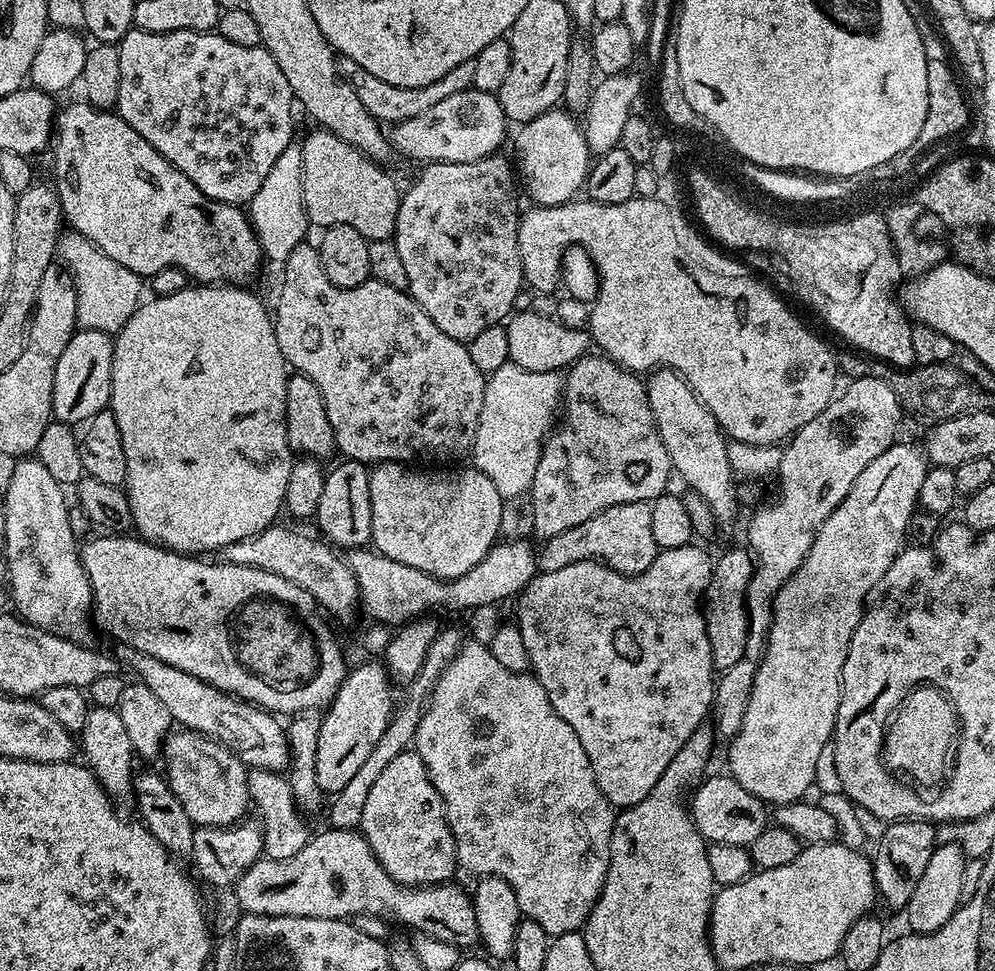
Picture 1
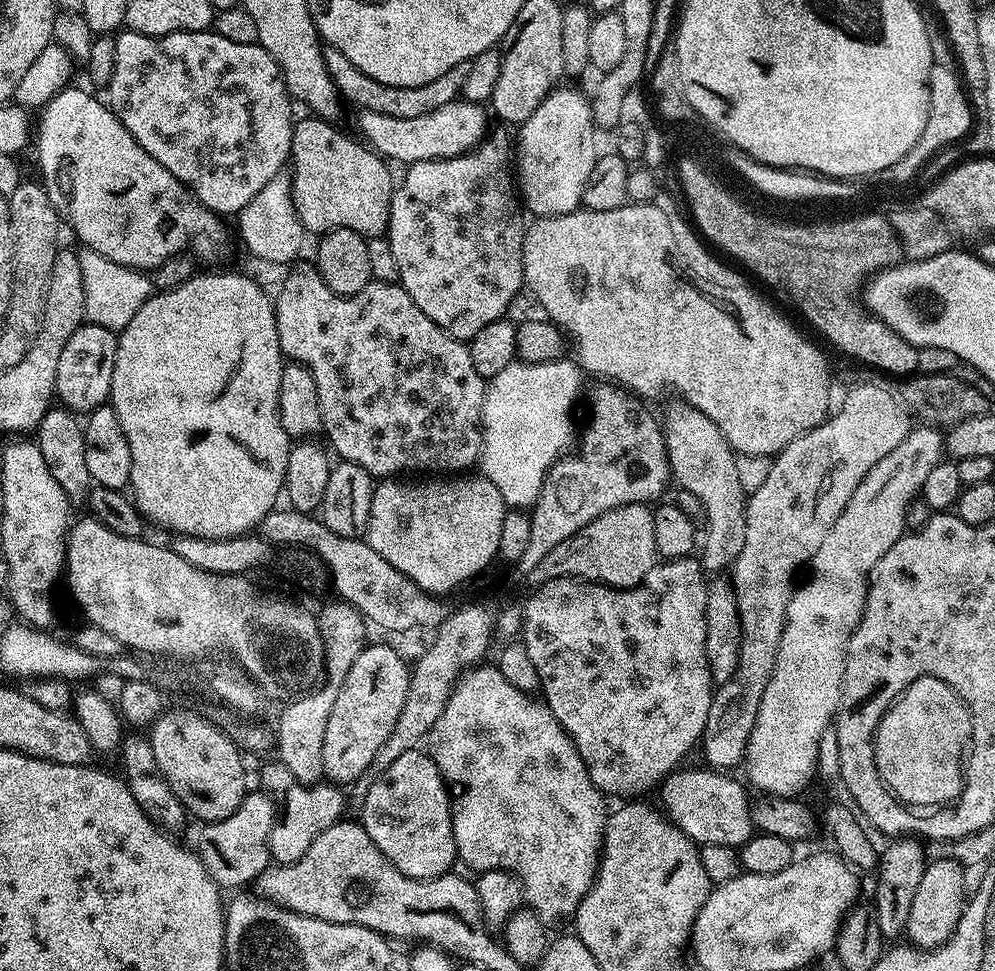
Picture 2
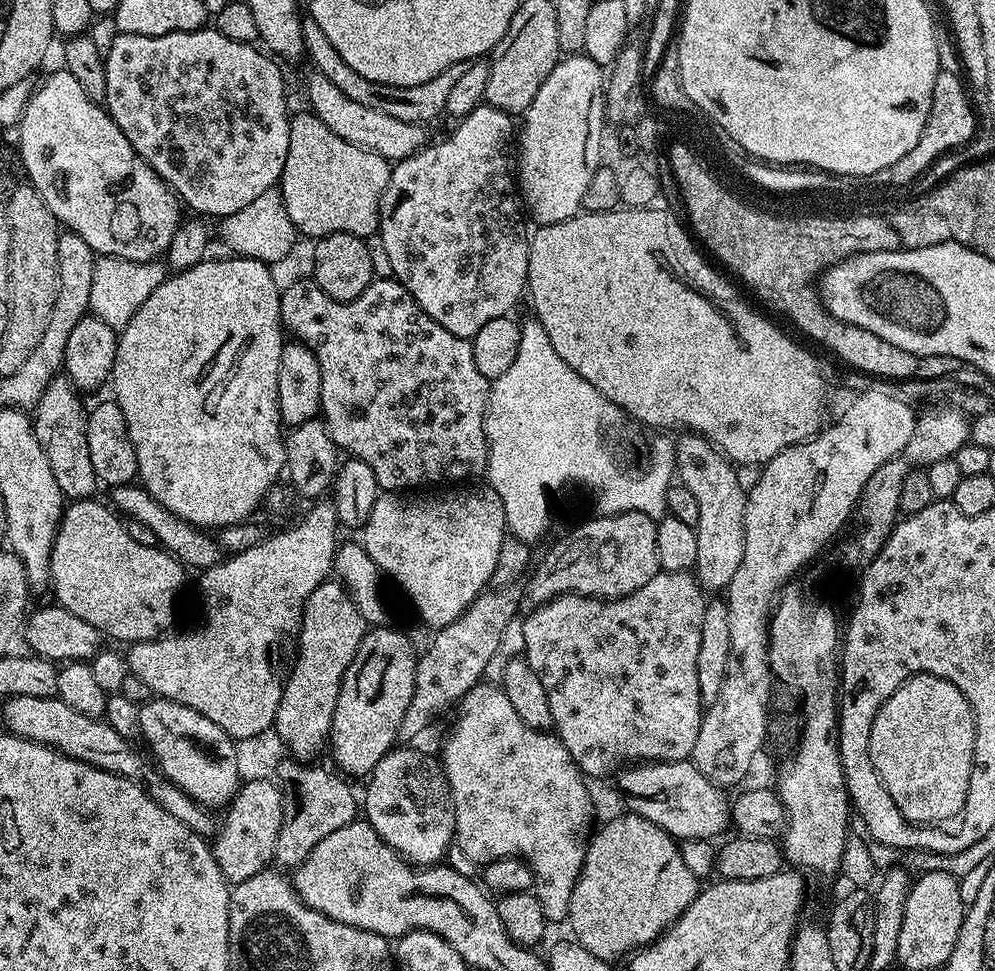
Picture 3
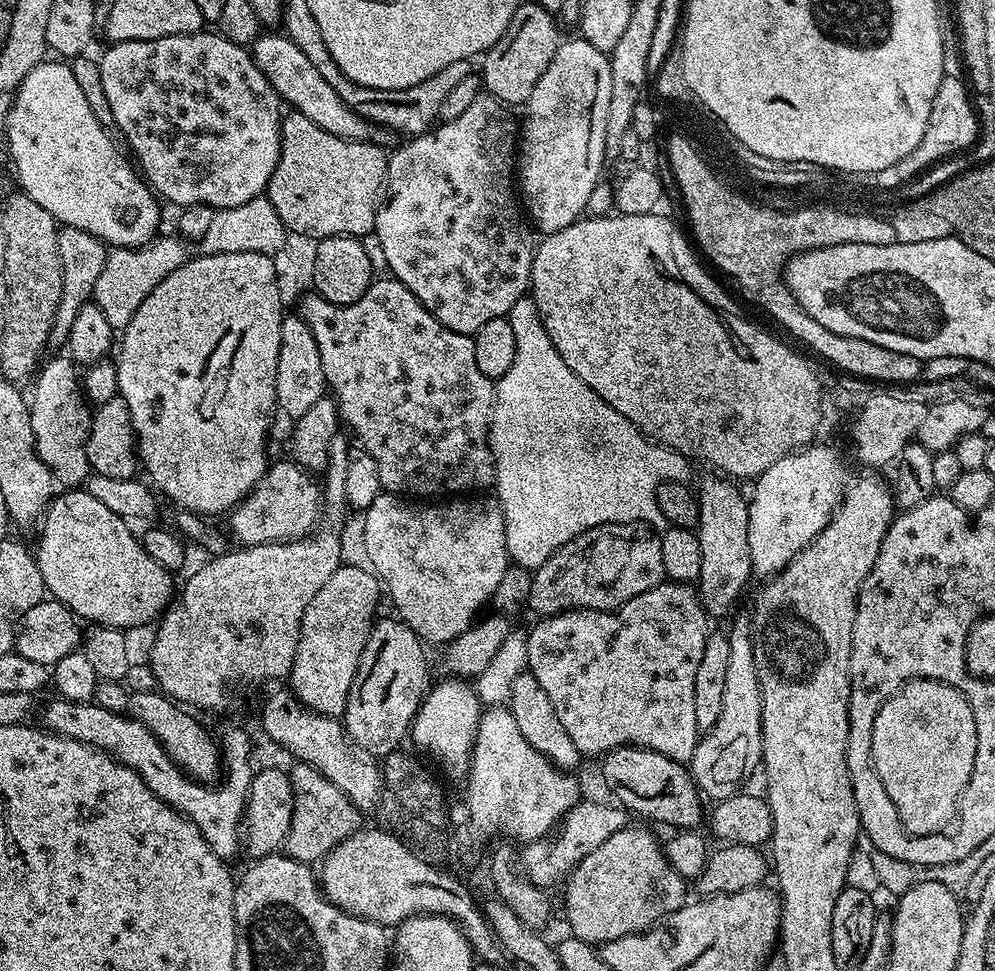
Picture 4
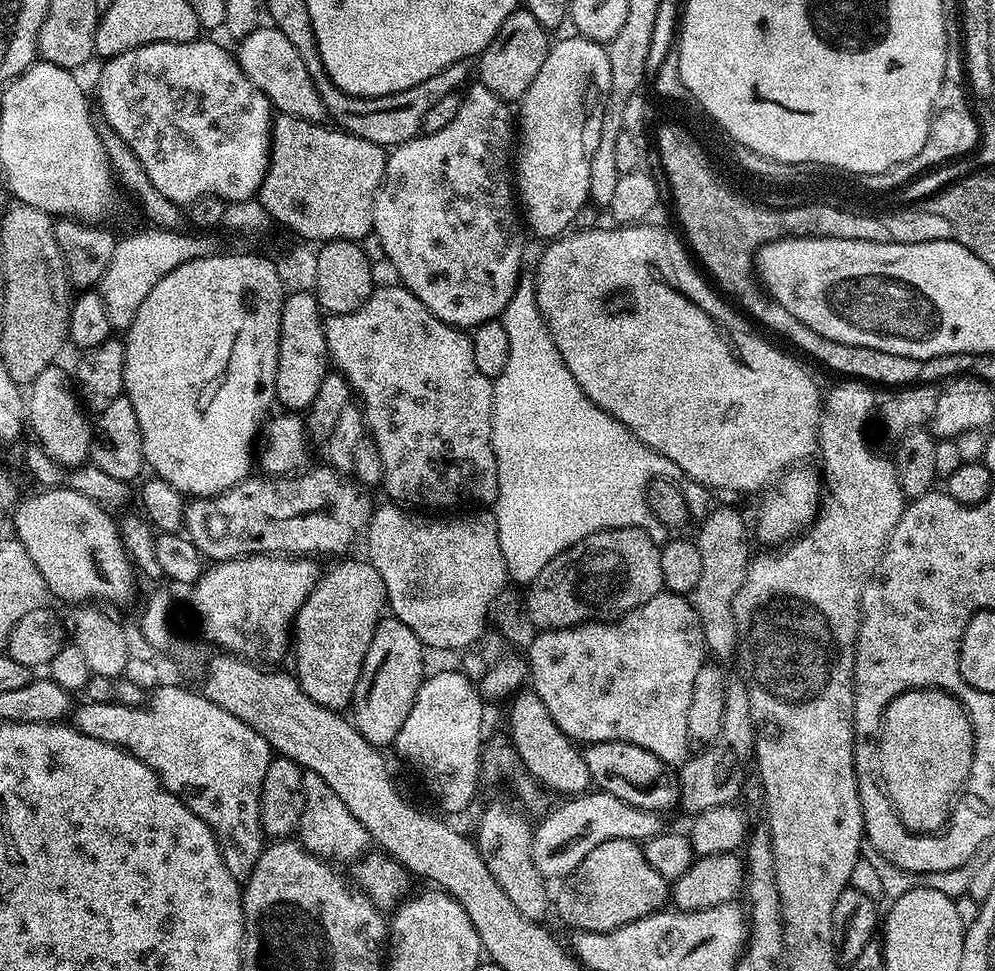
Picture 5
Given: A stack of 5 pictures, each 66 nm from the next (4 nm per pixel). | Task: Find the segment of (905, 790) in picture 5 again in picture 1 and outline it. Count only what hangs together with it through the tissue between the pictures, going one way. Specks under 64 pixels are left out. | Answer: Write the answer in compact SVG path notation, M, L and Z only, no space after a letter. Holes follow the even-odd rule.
M921 685L904 700L889 723L884 738L885 764L891 771L904 772L900 774L922 784L941 783L948 768L946 758L948 756L949 759L958 727L959 717L952 701L939 688Z

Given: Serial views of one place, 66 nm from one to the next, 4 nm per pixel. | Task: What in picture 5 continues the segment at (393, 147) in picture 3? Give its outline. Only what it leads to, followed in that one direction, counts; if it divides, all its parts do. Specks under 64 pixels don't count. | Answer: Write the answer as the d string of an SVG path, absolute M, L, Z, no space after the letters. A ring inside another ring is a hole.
M271 26L255 28L250 35L235 45L234 55L240 68L266 94L277 113L286 116L297 116L303 120L317 122L325 119L324 103L312 81L310 70L306 70L306 62L302 62L302 54L294 50L290 38L282 34L282 30Z

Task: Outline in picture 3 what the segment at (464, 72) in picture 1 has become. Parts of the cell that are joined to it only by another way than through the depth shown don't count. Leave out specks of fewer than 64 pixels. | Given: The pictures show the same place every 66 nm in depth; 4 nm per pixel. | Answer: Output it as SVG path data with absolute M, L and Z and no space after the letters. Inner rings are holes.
M305 15L301 19L301 28L304 51L307 59L312 59L311 67L315 71L330 78L330 82L334 82L334 86L338 86L338 90L342 90L342 94L346 94L346 98L354 98L354 102L362 102L362 106L370 106L370 110L382 110L382 114L391 114L394 118L402 118L402 122L424 124L429 122L428 120L434 119L436 115L441 115L446 106L446 98L450 95L450 89L458 82L458 77L468 69L468 64L455 64L450 66L450 70L442 70L442 74L438 74L438 78L430 78L430 82L422 82L422 86L390 86L389 84L370 82L370 78L362 78L362 74L358 74L354 70L350 70L350 66L346 66L346 62L340 57L338 50L334 50L334 46L330 46L330 38L326 38L326 34L322 34L318 22L314 22L312 16Z

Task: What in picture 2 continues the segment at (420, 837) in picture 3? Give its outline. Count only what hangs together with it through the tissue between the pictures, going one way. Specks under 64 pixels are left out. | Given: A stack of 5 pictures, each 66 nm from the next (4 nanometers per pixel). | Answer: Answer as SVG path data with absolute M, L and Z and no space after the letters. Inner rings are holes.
M406 750L386 770L373 779L362 801L362 823L370 842L402 874L429 880L453 871L457 863L456 843L452 829L450 788L427 751Z

